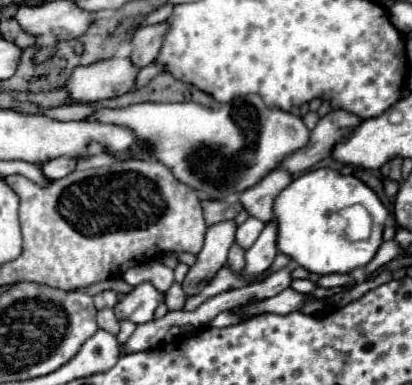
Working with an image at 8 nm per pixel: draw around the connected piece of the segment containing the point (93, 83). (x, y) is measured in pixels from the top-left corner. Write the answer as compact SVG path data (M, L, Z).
M114 56L90 66L74 68L66 88L72 100L94 102L102 98L114 98L134 90L138 72L140 68L130 56Z

